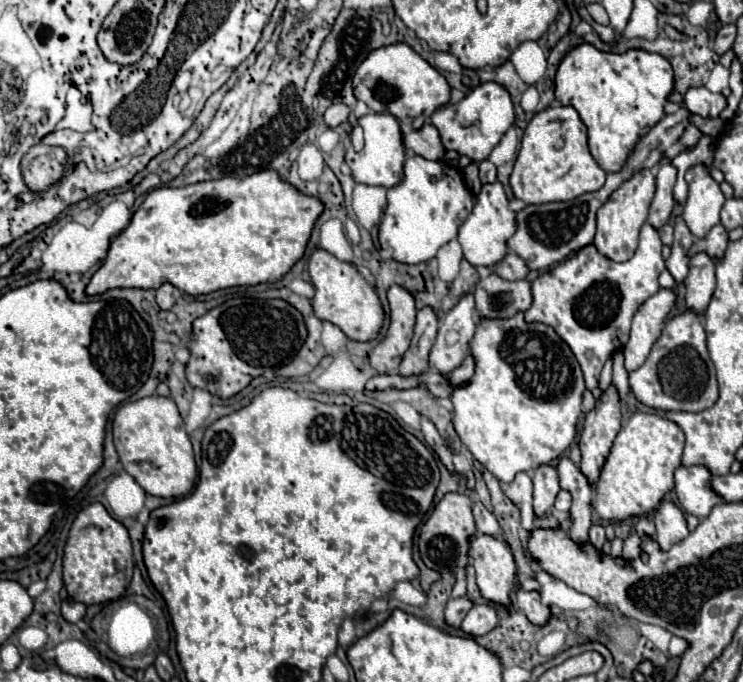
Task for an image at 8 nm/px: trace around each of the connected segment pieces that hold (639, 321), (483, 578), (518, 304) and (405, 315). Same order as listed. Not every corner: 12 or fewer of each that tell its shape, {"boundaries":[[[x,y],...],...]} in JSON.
{"boundaries":[[[661,288],[632,318],[626,370],[642,366],[674,306]],[[474,534],[468,550],[480,594],[508,606],[516,564],[506,542]],[[484,276],[476,312],[510,318],[532,304],[528,280]],[[390,286],[390,328],[372,350],[372,368],[400,366],[416,324],[410,290]]]}

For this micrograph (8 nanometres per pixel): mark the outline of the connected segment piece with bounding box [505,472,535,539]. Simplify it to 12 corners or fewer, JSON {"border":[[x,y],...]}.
{"border":[[518,473],[505,495],[520,511],[520,525],[528,539],[533,530],[533,484]]}

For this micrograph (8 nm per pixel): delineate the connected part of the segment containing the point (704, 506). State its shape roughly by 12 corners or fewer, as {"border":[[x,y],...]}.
{"border":[[704,466],[674,472],[682,508],[704,518],[722,498],[710,490]]}

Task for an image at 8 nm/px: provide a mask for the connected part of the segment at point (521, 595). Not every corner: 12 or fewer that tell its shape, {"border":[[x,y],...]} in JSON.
{"border":[[518,590],[516,606],[538,626],[550,618],[550,608],[536,590]]}

